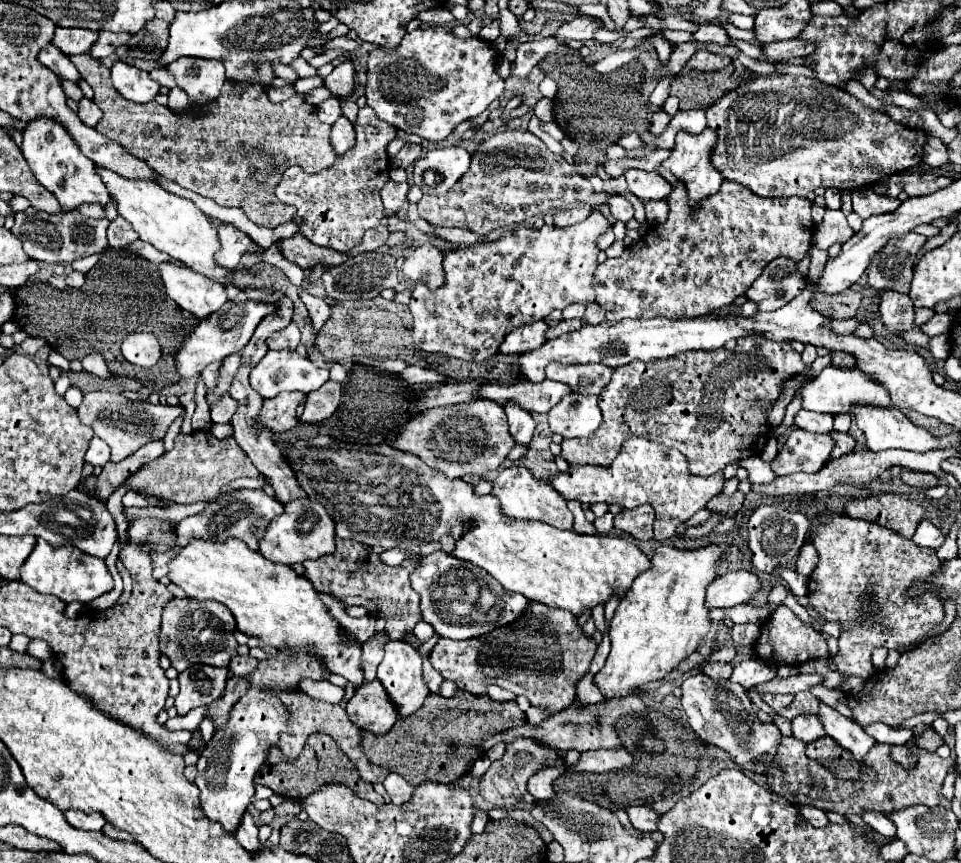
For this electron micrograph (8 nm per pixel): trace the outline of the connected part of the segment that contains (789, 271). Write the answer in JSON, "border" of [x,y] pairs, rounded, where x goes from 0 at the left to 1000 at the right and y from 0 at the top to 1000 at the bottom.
{"border":[[[820,299],[803,301],[776,338],[776,345],[787,350],[789,362],[801,362],[818,355],[818,350],[830,343],[839,329],[839,322],[832,322],[828,311],[830,308]]]}

